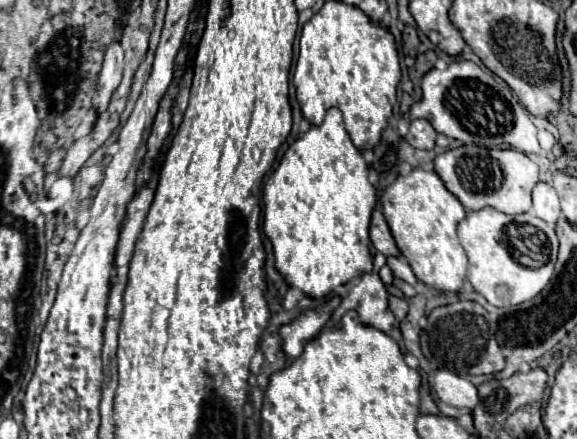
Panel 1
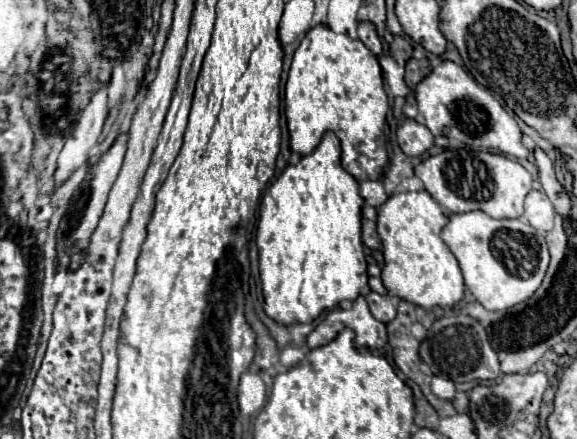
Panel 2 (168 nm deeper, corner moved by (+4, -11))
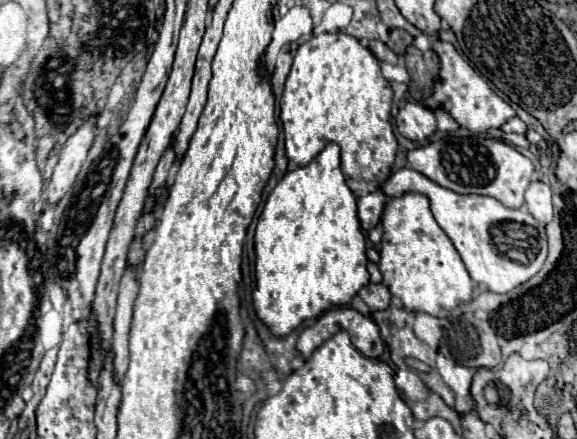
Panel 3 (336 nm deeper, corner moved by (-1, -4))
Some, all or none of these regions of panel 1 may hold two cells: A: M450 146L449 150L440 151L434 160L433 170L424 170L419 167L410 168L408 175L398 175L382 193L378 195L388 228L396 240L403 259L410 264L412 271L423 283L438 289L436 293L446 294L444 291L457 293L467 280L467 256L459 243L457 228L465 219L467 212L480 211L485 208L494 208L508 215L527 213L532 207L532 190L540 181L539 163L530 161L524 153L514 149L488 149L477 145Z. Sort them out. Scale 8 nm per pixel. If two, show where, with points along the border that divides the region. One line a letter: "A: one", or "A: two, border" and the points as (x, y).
A: two, border (433, 170), (445, 187), (467, 211)

